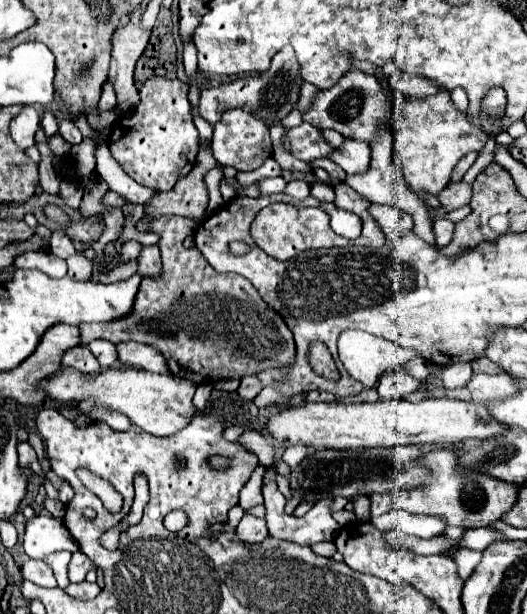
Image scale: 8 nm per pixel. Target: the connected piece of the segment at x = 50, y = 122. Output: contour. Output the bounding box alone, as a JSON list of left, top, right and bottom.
[41,110,59,136]

